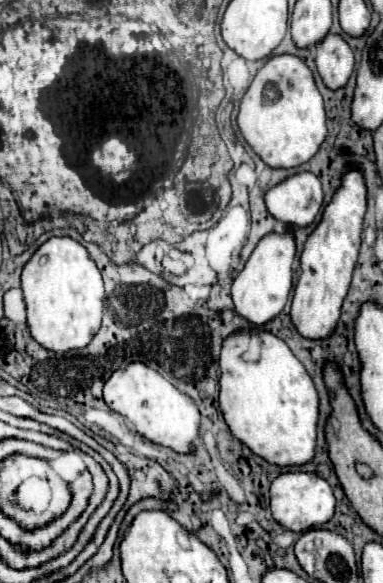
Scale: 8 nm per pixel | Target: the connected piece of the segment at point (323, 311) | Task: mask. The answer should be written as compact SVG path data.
M351 168L343 176L341 188L323 212L323 220L311 232L301 252L301 276L295 286L291 320L297 332L307 340L325 340L335 334L335 322L339 322L341 304L351 284L351 272L357 262L361 244L361 224L367 210L365 180L359 170Z

